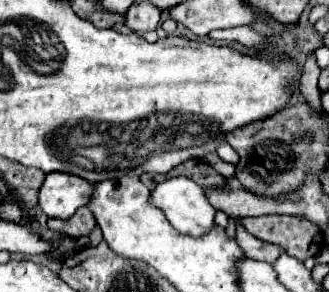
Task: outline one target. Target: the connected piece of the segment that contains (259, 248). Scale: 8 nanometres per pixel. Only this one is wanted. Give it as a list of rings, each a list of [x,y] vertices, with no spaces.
[[[236,219],[236,241],[238,245],[244,249],[246,257],[256,259],[256,261],[266,261],[266,263],[276,263],[276,259],[286,253],[280,245],[272,245],[272,243],[264,243],[260,239],[254,239],[248,231],[244,231],[244,227],[240,225],[240,221]]]

